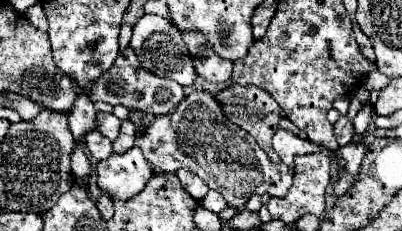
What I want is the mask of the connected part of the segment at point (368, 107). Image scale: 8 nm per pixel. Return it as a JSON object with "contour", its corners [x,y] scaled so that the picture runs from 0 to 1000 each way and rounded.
{"contour":[[[910,442],[905,459],[900,459],[900,476],[886,494],[886,511],[881,511],[881,597],[876,597],[876,615],[881,623],[900,623],[900,589],[910,580],[910,563],[915,563],[915,545],[920,545],[920,528],[925,528],[925,502],[930,502],[930,459],[920,450],[920,442]]]}

